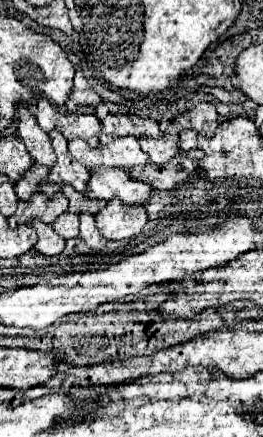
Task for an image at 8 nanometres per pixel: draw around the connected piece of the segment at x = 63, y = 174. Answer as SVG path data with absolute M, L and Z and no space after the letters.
M53 130L49 134L55 154L57 154L57 164L51 168L47 180L43 180L41 184L41 192L45 192L47 196L53 196L55 192L61 192L61 188L65 184L71 184L77 192L85 192L87 190L87 182L91 178L91 170L85 168L83 164L79 164L67 150L67 140L63 138L63 134L59 134L57 130Z

